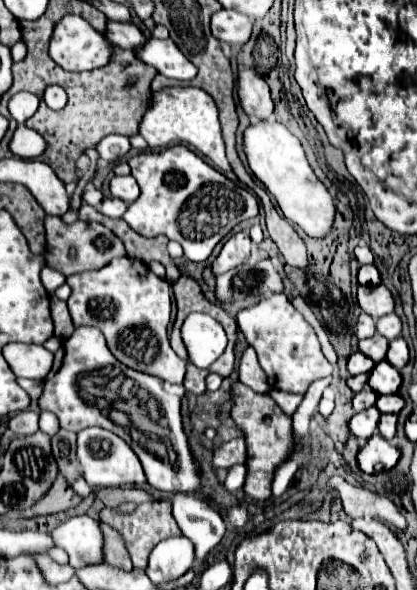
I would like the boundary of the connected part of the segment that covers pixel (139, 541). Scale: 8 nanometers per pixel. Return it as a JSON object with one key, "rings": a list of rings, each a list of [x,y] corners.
{"rings":[[[146,502],[146,504],[140,504],[134,514],[116,514],[110,508],[104,508],[100,512],[100,520],[120,532],[120,536],[126,542],[126,550],[128,550],[128,554],[132,558],[134,568],[140,568],[140,570],[146,568],[148,554],[152,552],[152,548],[160,540],[166,540],[168,536],[174,536],[174,534],[182,534],[178,524],[176,524],[176,520],[170,514],[170,504],[168,502]]]}

